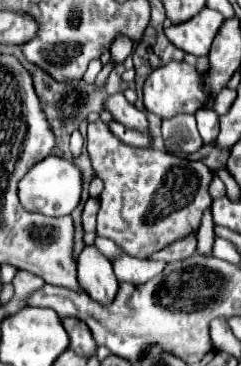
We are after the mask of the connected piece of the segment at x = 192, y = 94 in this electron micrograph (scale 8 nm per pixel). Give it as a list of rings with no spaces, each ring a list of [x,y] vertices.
[[[171,61],[171,63],[155,69],[143,85],[143,101],[145,101],[147,111],[151,111],[163,119],[171,117],[171,115],[179,115],[179,113],[195,113],[209,99],[211,99],[211,95],[207,95],[207,91],[205,91],[203,73],[199,73],[193,65],[183,63],[183,61],[181,63]]]

